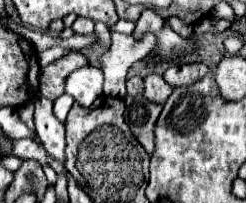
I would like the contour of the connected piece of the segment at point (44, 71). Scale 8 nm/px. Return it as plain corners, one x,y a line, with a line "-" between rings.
69,52
65,56
51,62
49,66
41,68
39,74
39,92
49,98
49,100
57,100
63,92
65,92
65,78
67,74
71,74
73,70
81,68
87,64
87,58
79,52

